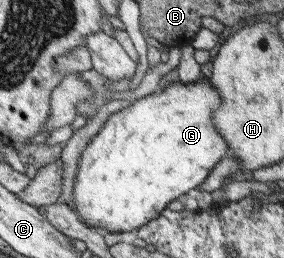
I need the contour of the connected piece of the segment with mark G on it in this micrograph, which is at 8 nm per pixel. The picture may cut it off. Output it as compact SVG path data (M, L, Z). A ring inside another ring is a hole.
M176 81L160 94L137 98L130 105L110 114L80 154L69 207L84 220L85 226L109 233L130 232L156 219L156 214L164 210L168 202L202 183L208 171L226 156L228 142L213 123L213 114L220 104L220 96L209 82L181 84Z

